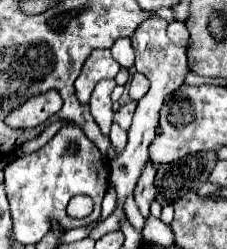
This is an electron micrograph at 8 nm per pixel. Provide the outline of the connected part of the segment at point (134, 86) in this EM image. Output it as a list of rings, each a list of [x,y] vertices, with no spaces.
[[[139,72],[131,74],[131,80],[129,80],[129,96],[133,100],[141,100],[147,94],[147,90],[149,90],[147,78],[143,78],[143,74],[139,74]]]

